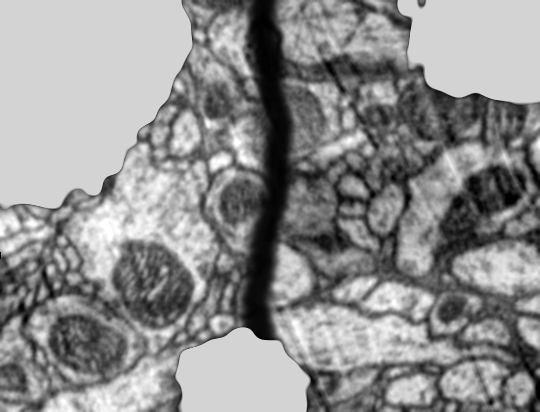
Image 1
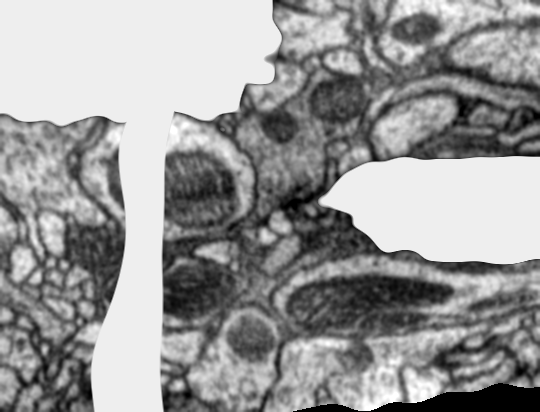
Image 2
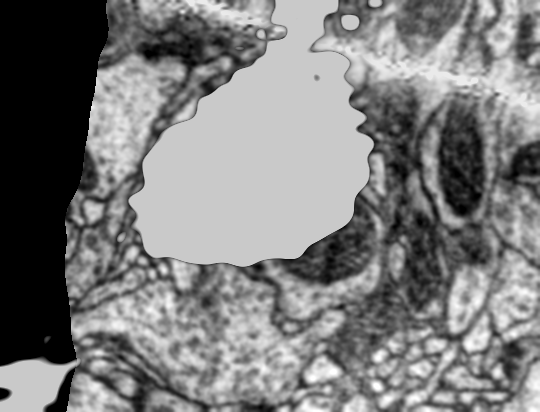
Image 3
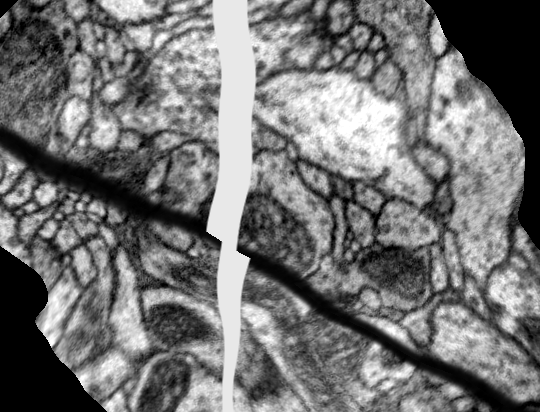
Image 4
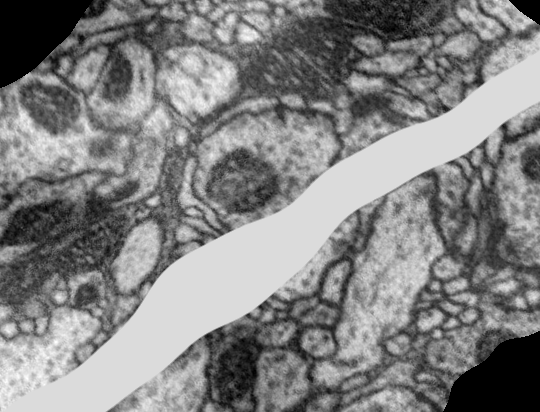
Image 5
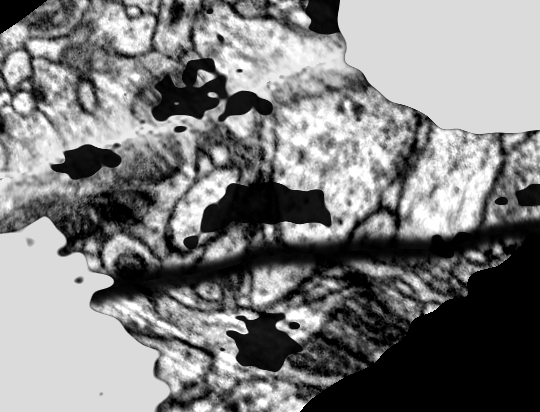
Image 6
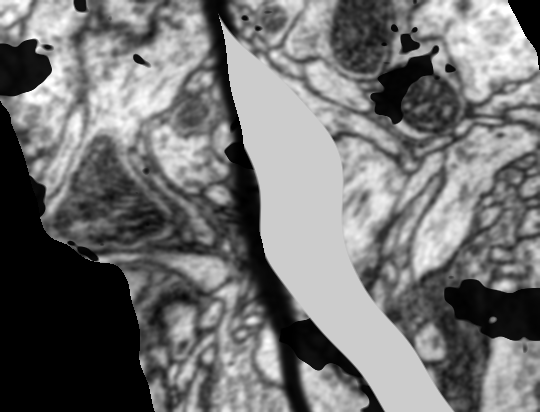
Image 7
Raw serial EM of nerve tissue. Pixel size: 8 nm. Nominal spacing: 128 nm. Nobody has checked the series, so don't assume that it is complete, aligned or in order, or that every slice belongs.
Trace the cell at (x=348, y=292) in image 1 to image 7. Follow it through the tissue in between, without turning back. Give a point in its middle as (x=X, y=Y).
(x=197, y=82)

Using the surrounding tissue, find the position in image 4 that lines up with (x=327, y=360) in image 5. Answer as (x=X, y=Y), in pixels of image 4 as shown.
(x=391, y=181)

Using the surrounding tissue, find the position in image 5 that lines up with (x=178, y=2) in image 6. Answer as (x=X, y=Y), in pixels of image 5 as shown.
(x=122, y=38)

